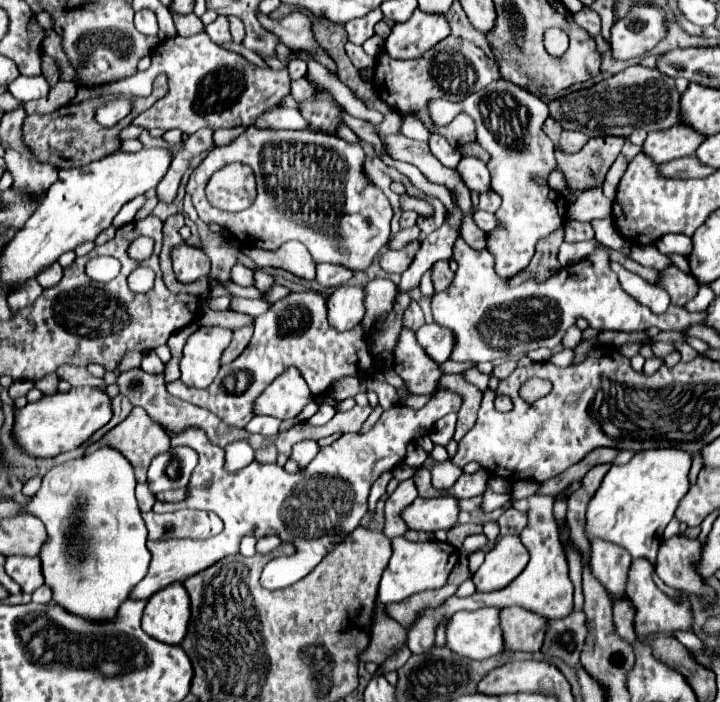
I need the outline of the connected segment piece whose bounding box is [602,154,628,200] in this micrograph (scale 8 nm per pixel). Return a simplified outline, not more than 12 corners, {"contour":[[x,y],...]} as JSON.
{"contour":[[620,154],[608,170],[602,188],[615,199],[628,162]]}

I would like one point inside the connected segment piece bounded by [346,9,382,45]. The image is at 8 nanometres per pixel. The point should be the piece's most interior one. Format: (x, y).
(359, 30)

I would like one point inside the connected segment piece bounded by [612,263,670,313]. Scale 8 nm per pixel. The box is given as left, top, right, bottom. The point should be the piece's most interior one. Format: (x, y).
(656, 298)

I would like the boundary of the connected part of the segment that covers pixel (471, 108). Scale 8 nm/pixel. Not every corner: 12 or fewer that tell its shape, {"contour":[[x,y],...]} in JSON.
{"contour":[[502,79],[466,101],[432,101],[436,125],[476,121],[492,191],[496,273],[528,266],[562,227],[548,105]]}

